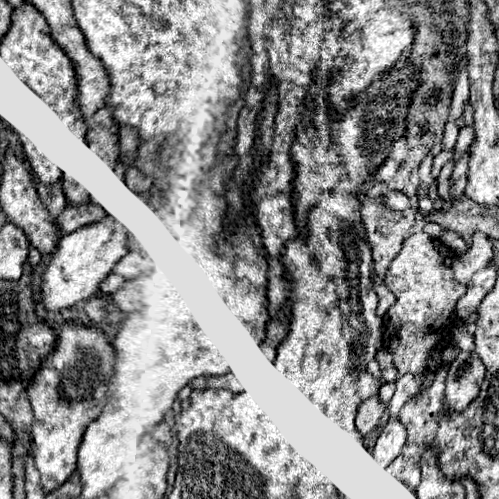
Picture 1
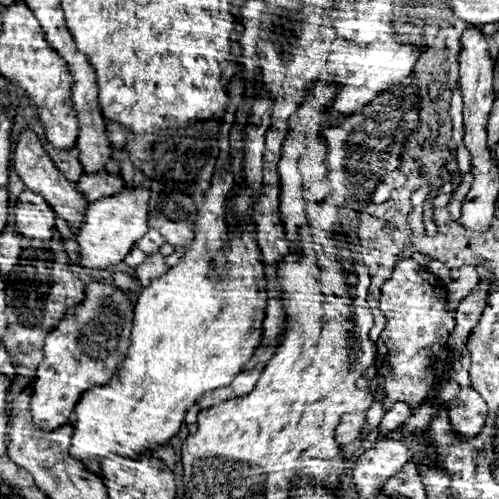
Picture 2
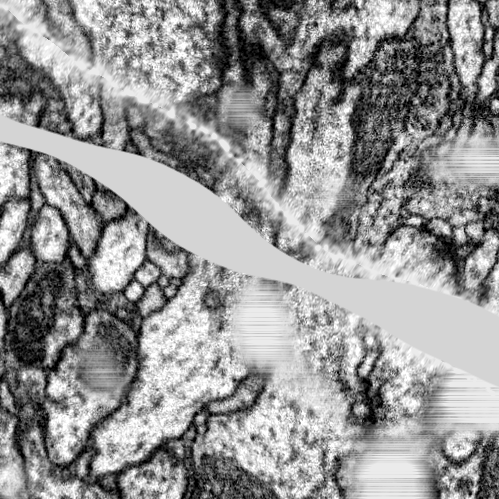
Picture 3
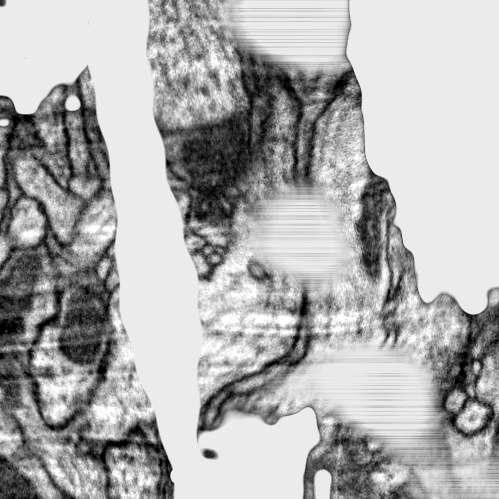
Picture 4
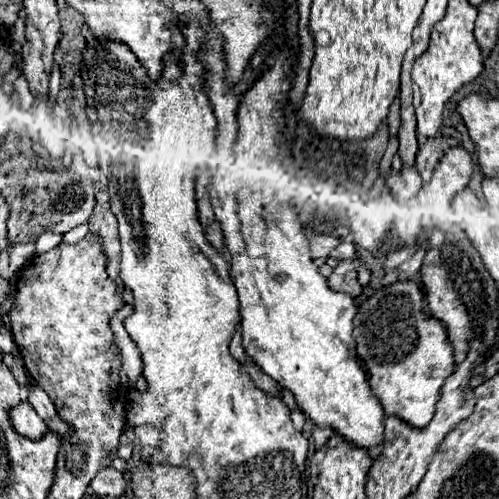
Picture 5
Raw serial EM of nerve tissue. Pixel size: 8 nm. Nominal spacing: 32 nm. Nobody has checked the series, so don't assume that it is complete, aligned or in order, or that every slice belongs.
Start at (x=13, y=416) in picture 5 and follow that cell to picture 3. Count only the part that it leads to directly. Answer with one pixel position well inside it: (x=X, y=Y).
(x=459, y=445)

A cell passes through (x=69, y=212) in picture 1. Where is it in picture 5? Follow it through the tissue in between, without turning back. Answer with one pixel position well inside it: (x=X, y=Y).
(x=405, y=183)

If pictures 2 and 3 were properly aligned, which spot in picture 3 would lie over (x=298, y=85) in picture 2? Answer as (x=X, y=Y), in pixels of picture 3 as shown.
(x=303, y=57)

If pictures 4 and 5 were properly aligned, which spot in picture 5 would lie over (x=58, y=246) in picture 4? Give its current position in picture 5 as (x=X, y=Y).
(x=418, y=238)

